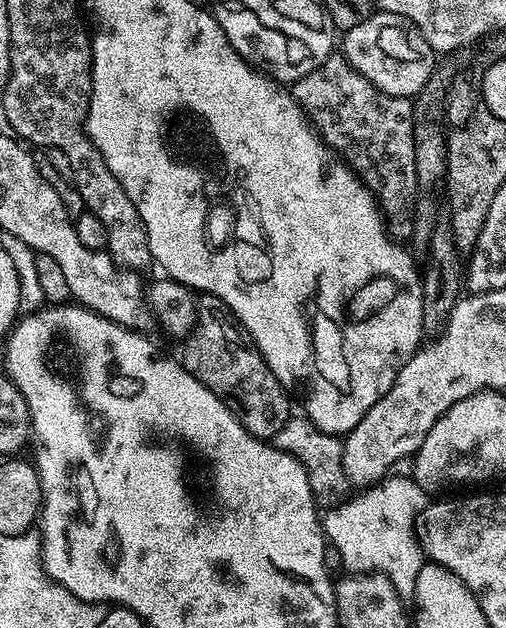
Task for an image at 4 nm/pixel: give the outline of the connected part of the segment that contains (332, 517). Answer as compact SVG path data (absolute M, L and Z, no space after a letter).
M389 476L365 488L362 493L351 496L333 509L325 510L321 518L320 525L326 534L327 542L338 552L338 557L342 560L343 570L355 573L383 573L388 580L396 587L396 591L404 599L413 598L416 591L416 575L420 575L424 564L424 555L420 550L414 531L416 519L428 504L427 490L422 489L414 482L413 476L406 477Z

